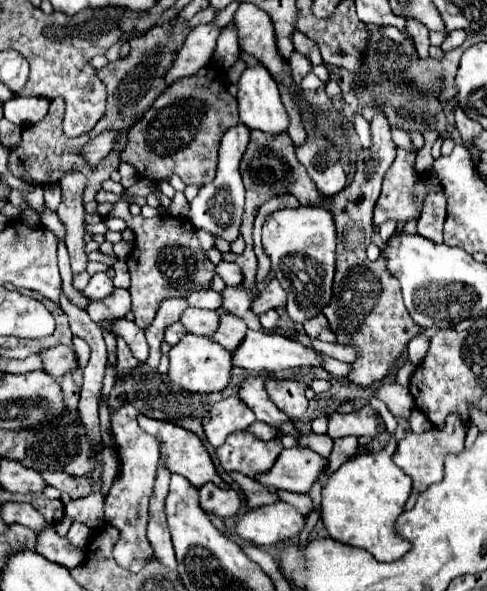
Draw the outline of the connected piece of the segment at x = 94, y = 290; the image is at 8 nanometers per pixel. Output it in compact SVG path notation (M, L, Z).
M96 273L90 277L90 283L86 285L84 295L90 297L92 301L98 301L98 299L104 299L106 295L110 295L112 291L114 291L112 279L106 273Z

